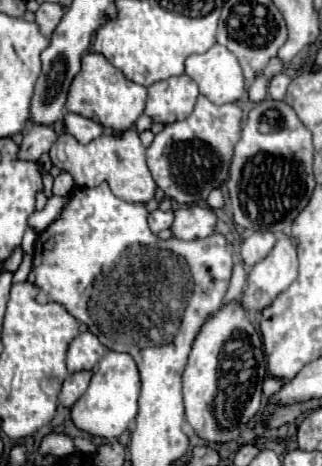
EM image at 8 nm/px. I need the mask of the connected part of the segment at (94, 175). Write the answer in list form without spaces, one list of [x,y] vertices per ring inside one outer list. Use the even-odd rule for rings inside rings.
[[[127,129],[119,135],[107,133],[107,135],[93,139],[87,145],[79,143],[69,133],[61,133],[57,141],[53,143],[49,155],[55,167],[73,175],[75,185],[97,187],[101,185],[101,181],[107,181],[109,189],[117,197],[125,201],[133,201],[133,203],[147,203],[155,195],[155,181],[145,163],[145,147],[139,141],[139,133],[135,129]]]

